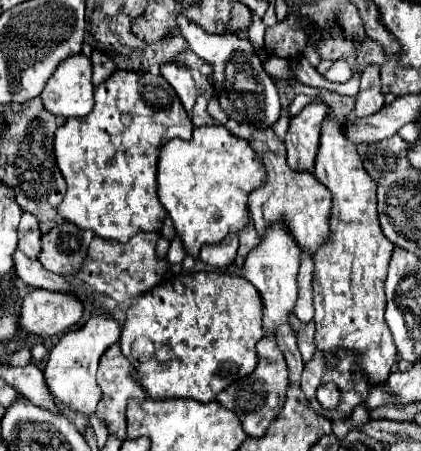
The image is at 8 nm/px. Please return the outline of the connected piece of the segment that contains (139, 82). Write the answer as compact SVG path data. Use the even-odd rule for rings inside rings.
M116 69L110 79L100 83L94 91L96 105L86 117L70 117L54 133L54 157L62 177L66 179L66 195L58 205L58 215L80 229L92 229L98 237L126 243L140 231L160 231L166 209L156 195L156 161L164 141L174 137L190 139L192 123L186 115L178 95L162 75L148 71Z

